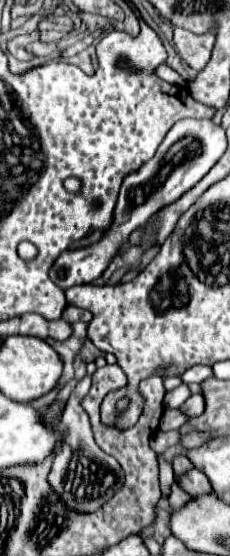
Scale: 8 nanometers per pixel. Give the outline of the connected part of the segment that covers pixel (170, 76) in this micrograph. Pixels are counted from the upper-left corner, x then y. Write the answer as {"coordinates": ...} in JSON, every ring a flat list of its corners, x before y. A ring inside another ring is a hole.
{"coordinates":[[159,65,159,67,157,67,157,75,159,75,163,81,171,83,171,85,179,85,179,87,185,87,185,85,187,85,187,81,185,81,175,69,171,69,171,67,167,67,167,65]]}

